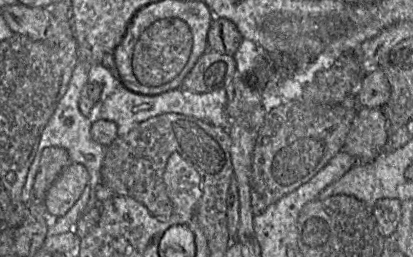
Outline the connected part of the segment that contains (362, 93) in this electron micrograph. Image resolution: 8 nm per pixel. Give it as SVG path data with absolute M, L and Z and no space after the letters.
M376 69L364 75L355 93L359 107L381 108L388 102L391 88L384 72Z

